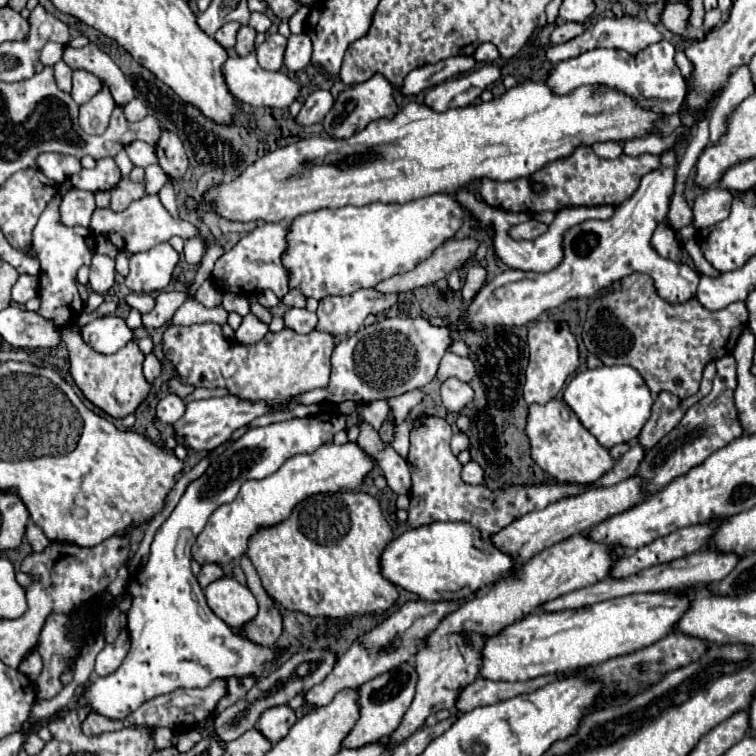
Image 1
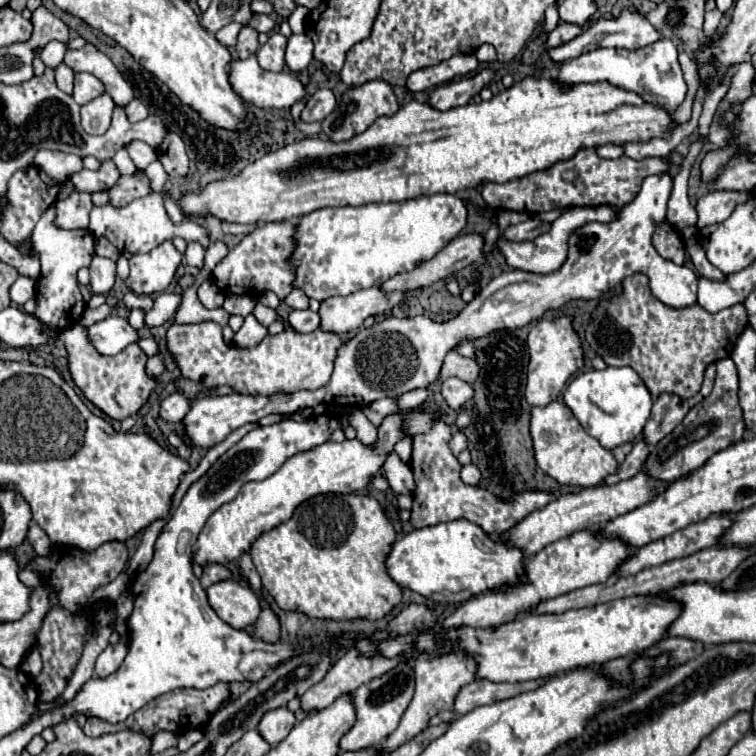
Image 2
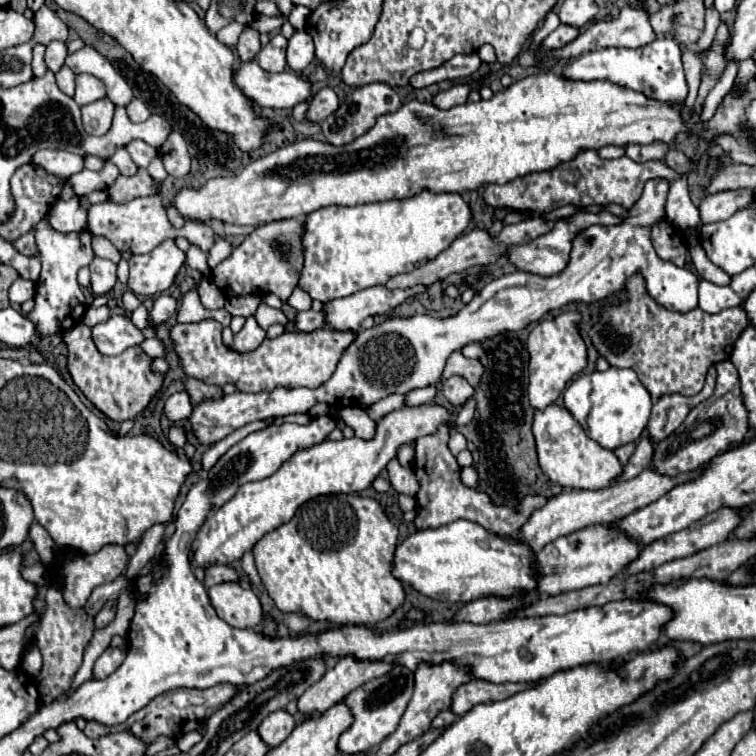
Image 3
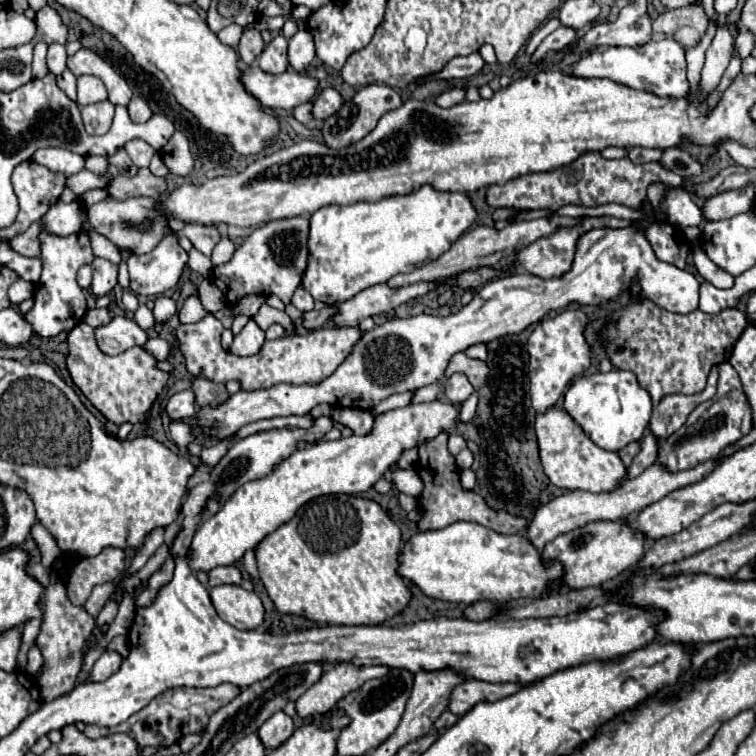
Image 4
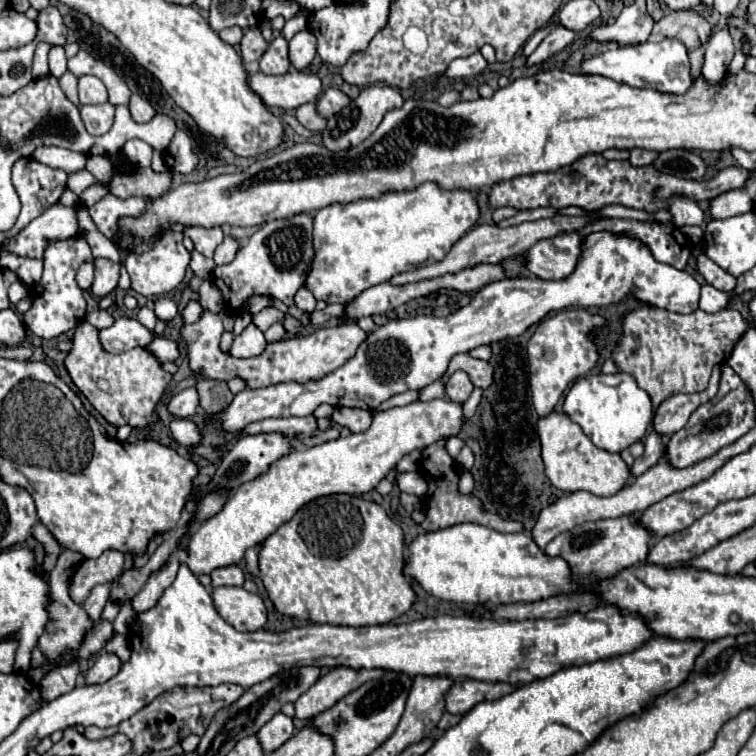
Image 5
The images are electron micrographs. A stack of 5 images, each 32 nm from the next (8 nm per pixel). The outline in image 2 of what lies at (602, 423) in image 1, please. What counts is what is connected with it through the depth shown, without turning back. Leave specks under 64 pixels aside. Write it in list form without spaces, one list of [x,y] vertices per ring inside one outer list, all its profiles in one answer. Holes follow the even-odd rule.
[[[608,366],[606,370],[588,370],[578,374],[568,384],[564,392],[564,402],[574,412],[584,430],[608,450],[626,442],[634,442],[642,434],[652,408],[652,398],[646,384],[630,366]]]

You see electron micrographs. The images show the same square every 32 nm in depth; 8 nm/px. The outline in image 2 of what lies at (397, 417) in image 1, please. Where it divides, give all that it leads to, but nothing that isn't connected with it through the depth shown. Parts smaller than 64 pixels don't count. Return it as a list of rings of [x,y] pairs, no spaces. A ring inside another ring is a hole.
[[[426,388],[410,390],[410,392],[402,394],[402,396],[396,400],[396,404],[398,404],[398,414],[406,414],[406,412],[410,412],[412,408],[420,406],[428,396],[430,396],[430,390],[426,390]]]

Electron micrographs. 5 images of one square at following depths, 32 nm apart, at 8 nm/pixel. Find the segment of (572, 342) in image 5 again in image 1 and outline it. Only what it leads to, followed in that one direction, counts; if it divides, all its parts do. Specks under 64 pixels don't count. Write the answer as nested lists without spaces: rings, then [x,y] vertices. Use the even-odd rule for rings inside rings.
[[[538,320],[528,330],[528,348],[530,348],[530,358],[528,358],[528,366],[526,366],[524,400],[528,404],[532,404],[532,402],[544,404],[550,398],[556,398],[556,394],[564,386],[564,380],[578,368],[578,344],[566,324]]]

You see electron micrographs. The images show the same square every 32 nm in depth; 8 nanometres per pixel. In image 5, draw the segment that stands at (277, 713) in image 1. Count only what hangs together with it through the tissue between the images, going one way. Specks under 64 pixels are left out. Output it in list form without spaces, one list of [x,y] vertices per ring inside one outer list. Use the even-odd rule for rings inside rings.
[[[278,712],[276,716],[272,716],[260,730],[258,730],[258,740],[264,748],[264,752],[274,752],[278,750],[286,740],[290,740],[294,734],[294,724],[292,718],[288,718],[286,714]]]

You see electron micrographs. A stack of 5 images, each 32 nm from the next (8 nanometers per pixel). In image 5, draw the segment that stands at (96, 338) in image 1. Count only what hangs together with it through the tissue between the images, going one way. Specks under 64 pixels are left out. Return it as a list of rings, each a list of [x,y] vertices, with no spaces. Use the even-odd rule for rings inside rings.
[[[124,316],[124,318],[116,318],[112,326],[102,328],[98,332],[98,338],[106,352],[120,354],[134,346],[148,346],[154,334],[148,328],[144,328],[138,320]]]

